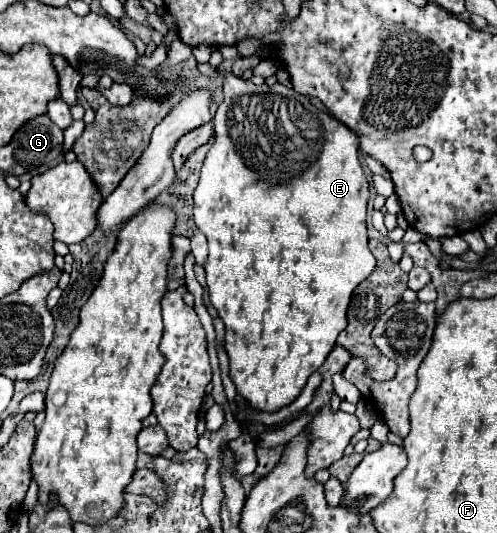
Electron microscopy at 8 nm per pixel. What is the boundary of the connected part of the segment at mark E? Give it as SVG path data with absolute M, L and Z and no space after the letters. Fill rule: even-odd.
M232 71L224 73L224 101L220 103L214 115L214 143L204 159L200 183L194 191L194 221L196 227L208 237L210 255L204 265L206 269L206 285L210 293L210 301L218 311L218 317L226 325L226 351L230 357L230 377L236 383L238 393L256 409L260 411L278 411L280 407L290 405L304 389L308 377L326 361L328 353L336 345L336 335L346 327L346 309L352 297L352 291L370 277L376 267L376 259L368 249L368 229L366 229L366 205L370 199L368 179L360 165L360 151L358 151L358 135L348 129L344 123L334 119L332 115L320 111L310 103L308 97L288 89L280 83L268 85L254 85L252 81L244 81L236 77ZM262 137L270 145L270 157L276 165L256 165L256 143L260 145Z

